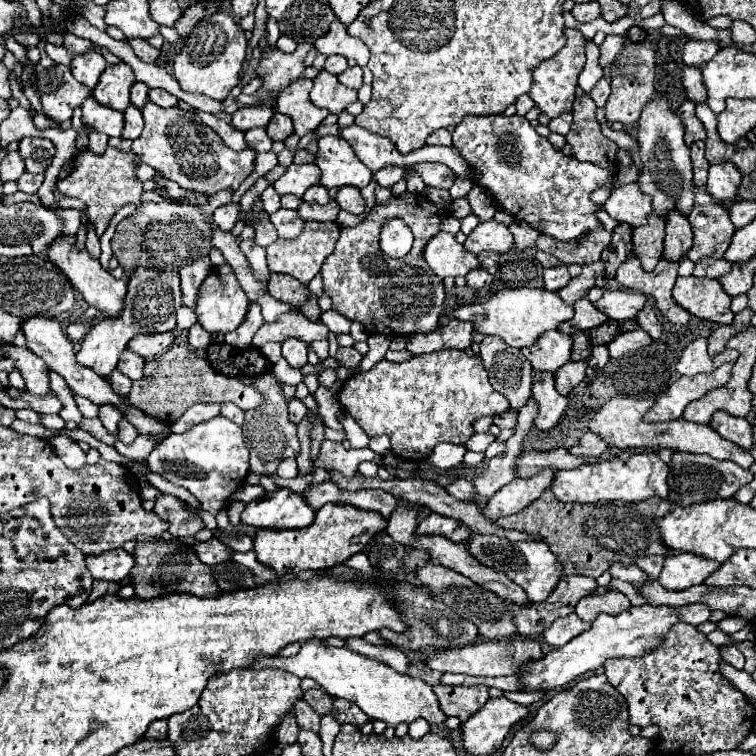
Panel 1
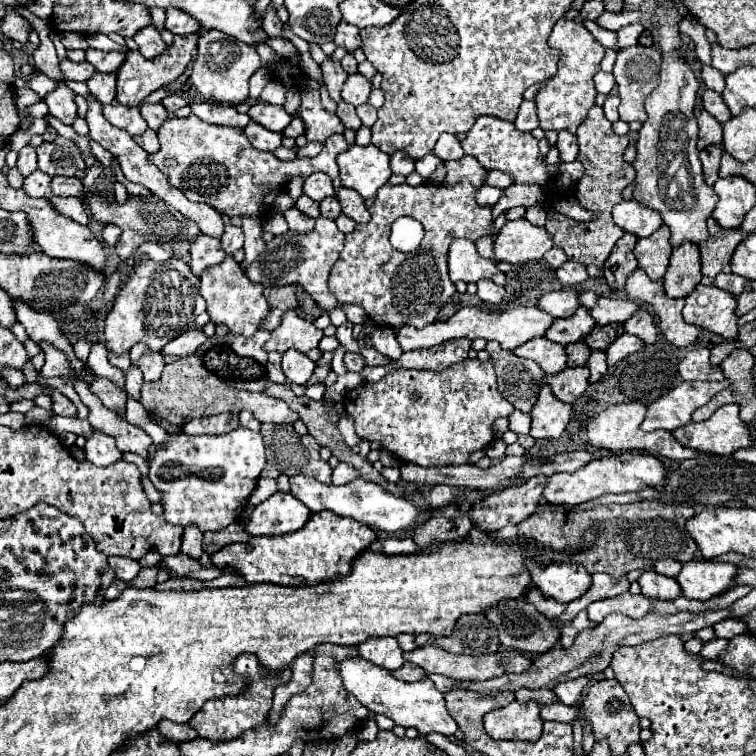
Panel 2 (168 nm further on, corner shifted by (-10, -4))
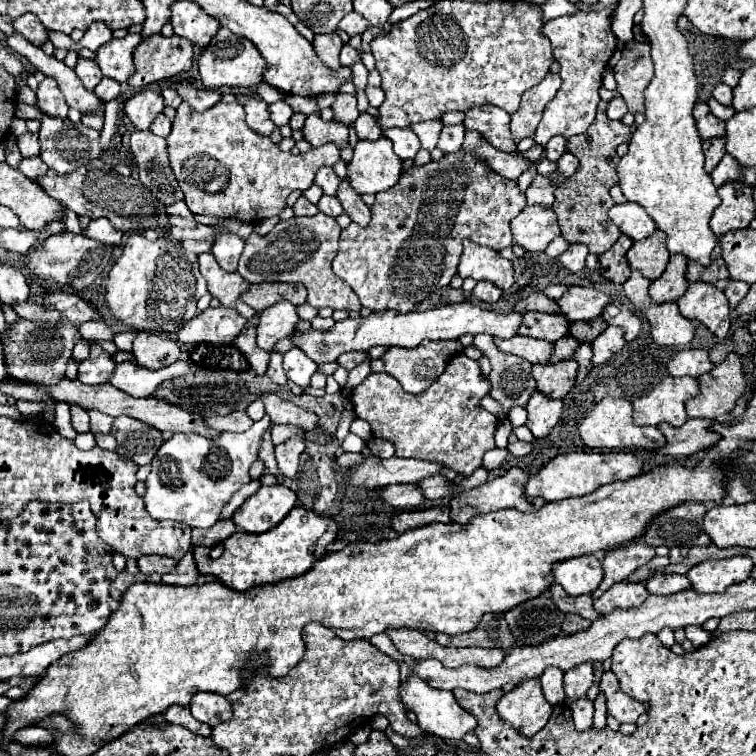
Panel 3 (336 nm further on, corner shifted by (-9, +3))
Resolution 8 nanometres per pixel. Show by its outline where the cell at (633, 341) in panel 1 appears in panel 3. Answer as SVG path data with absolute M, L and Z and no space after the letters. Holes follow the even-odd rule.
M607 326L607 328L591 342L591 348L593 348L591 364L593 364L593 366L603 364L603 362L609 360L615 352L619 352L623 346L625 346L623 330L617 328L617 326Z

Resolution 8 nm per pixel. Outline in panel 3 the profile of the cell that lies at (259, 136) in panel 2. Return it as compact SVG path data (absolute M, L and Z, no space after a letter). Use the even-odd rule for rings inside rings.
M251 98L245 102L245 114L247 114L247 124L249 128L253 128L255 132L261 132L261 134L271 134L275 124L271 122L269 118L269 112L267 112L267 104L261 100L261 98Z

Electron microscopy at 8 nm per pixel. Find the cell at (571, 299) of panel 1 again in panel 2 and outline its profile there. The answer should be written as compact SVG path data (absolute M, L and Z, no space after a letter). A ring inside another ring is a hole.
M568 289L568 291L554 291L554 293L546 293L538 299L538 307L542 307L546 313L554 315L554 317L570 317L574 315L574 311L580 307L578 301L580 291L578 289Z

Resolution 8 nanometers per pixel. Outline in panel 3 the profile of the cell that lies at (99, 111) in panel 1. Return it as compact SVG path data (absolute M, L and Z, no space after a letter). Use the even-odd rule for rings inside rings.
M141 90L127 100L125 112L137 130L149 130L151 122L163 112L163 96L161 92Z

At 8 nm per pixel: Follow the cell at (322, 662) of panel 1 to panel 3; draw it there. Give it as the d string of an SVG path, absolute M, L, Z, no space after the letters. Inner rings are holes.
M409 676L407 684L401 686L401 700L405 704L407 710L413 710L419 718L419 728L423 728L427 734L433 734L437 738L443 738L443 740L461 740L465 734L473 732L477 728L477 718L469 712L465 712L453 692L449 690L435 690L435 688L429 688L425 684L425 680L417 678L417 676Z

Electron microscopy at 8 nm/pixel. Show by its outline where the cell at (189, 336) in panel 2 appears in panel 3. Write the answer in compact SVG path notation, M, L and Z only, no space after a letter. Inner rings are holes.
M209 306L177 332L177 340L181 344L231 344L245 324L247 318L243 318L237 310Z

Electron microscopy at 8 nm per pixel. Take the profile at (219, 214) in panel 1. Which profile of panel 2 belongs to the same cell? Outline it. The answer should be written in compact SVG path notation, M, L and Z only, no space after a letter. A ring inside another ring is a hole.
M232 223L226 225L226 231L222 235L222 249L226 255L242 249L242 243L244 243L244 231L242 227L236 227Z

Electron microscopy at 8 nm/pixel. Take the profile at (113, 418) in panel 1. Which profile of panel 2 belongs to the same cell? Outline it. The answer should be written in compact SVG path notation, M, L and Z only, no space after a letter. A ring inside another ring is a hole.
M98 377L98 383L94 383L94 387L90 387L92 393L96 393L100 397L100 401L112 409L116 415L120 415L126 409L126 393L122 389L118 389L112 381Z

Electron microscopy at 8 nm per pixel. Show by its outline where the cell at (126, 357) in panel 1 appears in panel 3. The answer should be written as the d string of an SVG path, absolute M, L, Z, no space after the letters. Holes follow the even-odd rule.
M141 330L133 342L133 356L149 370L159 370L179 360L179 344L165 334Z

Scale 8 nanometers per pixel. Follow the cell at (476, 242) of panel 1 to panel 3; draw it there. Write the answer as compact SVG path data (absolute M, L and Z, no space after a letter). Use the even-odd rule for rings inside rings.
M525 206L511 222L513 240L527 252L543 252L559 236L557 216L551 206Z

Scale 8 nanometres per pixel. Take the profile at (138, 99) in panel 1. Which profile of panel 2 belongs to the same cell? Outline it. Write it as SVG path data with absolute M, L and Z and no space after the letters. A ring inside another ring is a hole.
M144 103L144 105L140 107L140 113L142 113L142 117L146 119L148 127L154 129L154 131L158 131L160 123L168 117L166 109L162 107L162 103Z

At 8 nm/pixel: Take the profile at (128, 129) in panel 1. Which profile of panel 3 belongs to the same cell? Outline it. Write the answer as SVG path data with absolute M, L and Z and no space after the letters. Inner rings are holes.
M135 130L131 136L131 152L137 162L139 182L145 184L161 204L171 206L183 200L183 192L169 164L165 138L153 136L149 130Z

